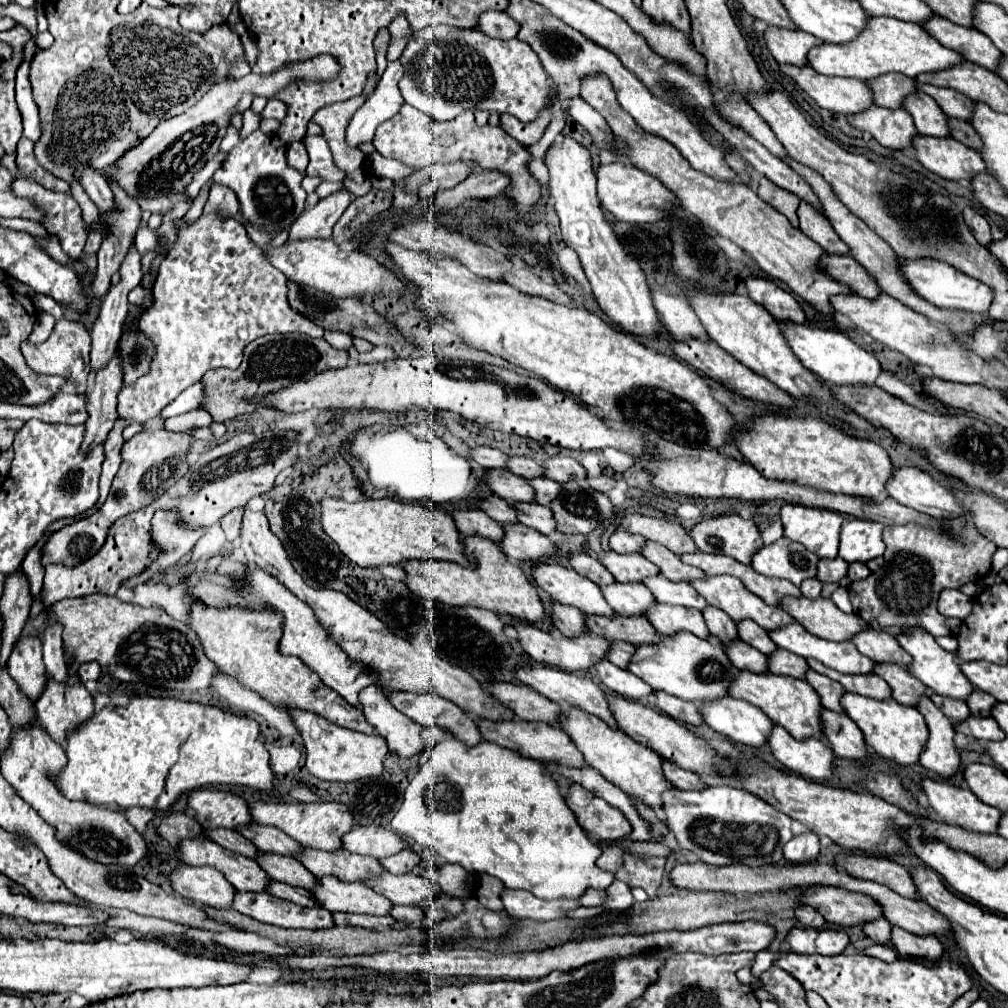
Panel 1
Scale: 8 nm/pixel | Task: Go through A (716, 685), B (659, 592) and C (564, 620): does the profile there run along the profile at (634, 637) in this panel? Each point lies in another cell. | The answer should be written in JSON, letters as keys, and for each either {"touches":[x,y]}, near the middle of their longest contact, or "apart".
{"A":{"touches":[649,644]},"B":"apart","C":{"touches":[584,622]}}

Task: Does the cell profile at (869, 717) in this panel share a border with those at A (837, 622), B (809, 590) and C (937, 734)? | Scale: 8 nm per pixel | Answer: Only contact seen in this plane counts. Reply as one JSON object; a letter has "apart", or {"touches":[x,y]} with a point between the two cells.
{"A":"apart","B":"apart","C":{"touches":[927,730]}}

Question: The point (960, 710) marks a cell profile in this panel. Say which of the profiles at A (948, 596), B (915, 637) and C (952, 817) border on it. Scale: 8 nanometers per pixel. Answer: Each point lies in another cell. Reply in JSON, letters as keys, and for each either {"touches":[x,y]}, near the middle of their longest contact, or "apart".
{"A":"apart","B":{"touches":[947,697]},"C":"apart"}

